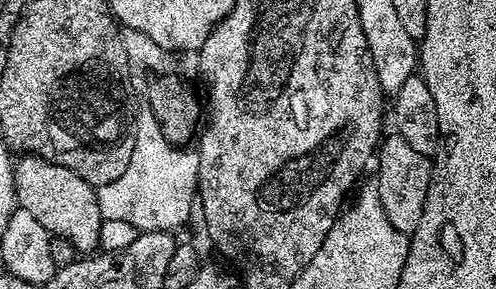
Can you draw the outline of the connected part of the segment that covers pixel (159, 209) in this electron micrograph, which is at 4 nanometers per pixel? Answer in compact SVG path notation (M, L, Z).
M149 110L139 111L134 117L134 129L136 130L136 146L132 150L132 162L128 166L128 170L120 178L116 178L116 182L111 184L105 184L96 189L98 194L98 201L100 202L100 214L103 220L116 219L119 222L128 222L132 226L138 228L139 233L143 232L169 232L173 233L174 228L178 228L186 219L190 216L190 211L195 211L196 197L198 194L198 153L197 151L190 150L185 152L185 147L172 143L169 138L162 132L162 125L158 123L158 119L155 118L154 113Z

